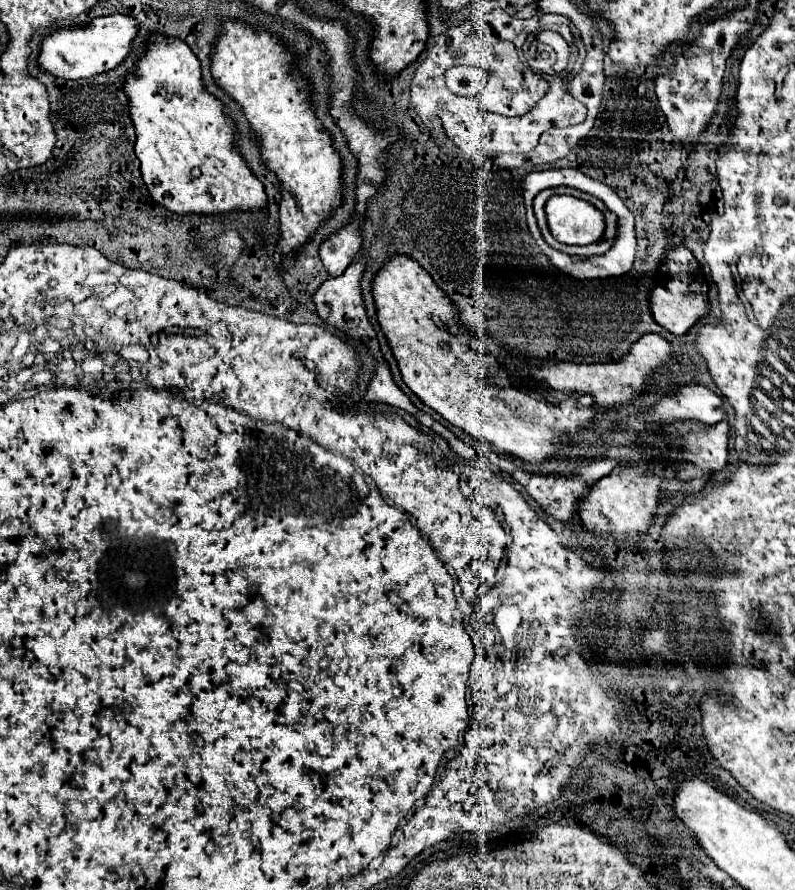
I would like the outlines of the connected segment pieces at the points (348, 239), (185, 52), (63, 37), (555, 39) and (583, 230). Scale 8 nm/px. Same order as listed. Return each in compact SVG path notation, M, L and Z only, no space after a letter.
M353 221L347 227L343 227L339 233L331 235L321 245L321 261L331 277L343 275L343 271L353 263L357 253L363 245L363 233L359 231L359 223Z
M153 35L149 37L147 45L145 45L145 53L139 55L137 63L135 63L135 69L133 73L127 73L125 79L123 79L123 91L129 99L129 113L131 113L131 121L135 125L135 133L137 133L137 143L135 143L135 155L137 159L141 161L141 173L143 173L143 181L151 193L151 197L165 205L169 211L175 211L175 213L225 213L225 211L233 211L233 209L265 209L265 203L267 203L267 195L263 191L263 185L261 181L251 173L251 169L247 167L247 163L243 161L243 157L237 153L235 149L235 139L233 139L233 131L235 131L235 125L233 121L225 115L225 109L221 105L221 101L217 101L211 93L205 91L203 83L201 83L201 67L199 67L199 61L197 57L193 55L193 51L189 49L189 45L177 37L167 37L167 35Z
M125 15L95 17L85 27L57 29L45 35L37 57L39 69L63 79L87 79L91 75L105 73L117 67L131 51L131 43L137 35L137 21Z
M543 30L535 36L529 48L529 53L533 57L536 56L537 48L540 43L547 43L555 49L558 59L553 67L554 71L556 73L564 71L567 67L570 54L569 43L559 33L552 30Z
M553 195L545 205L545 213L553 237L565 245L589 245L605 233L601 211L577 197Z

